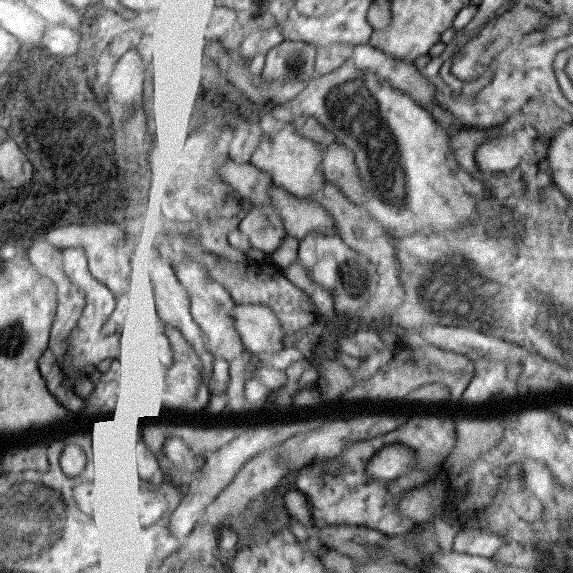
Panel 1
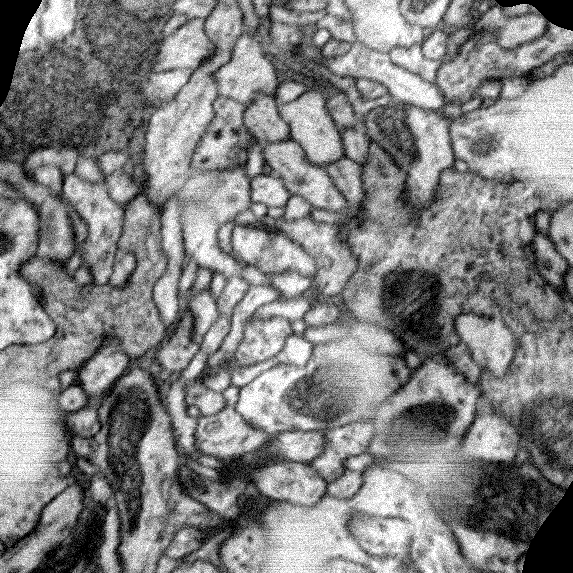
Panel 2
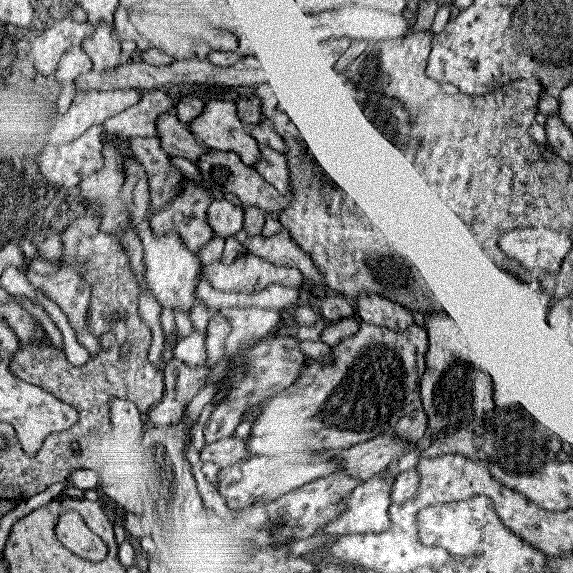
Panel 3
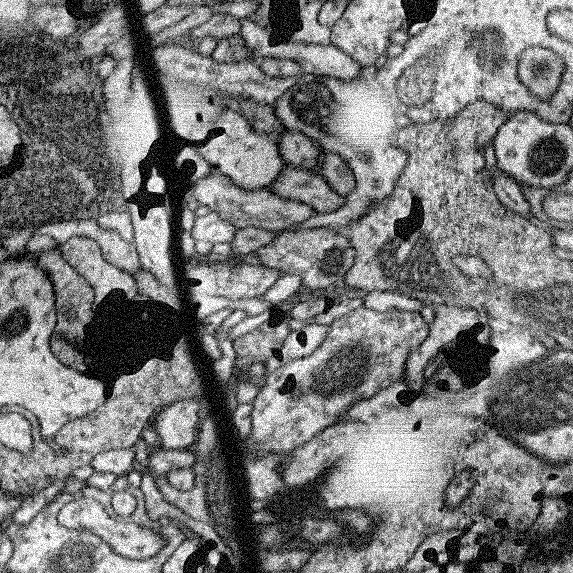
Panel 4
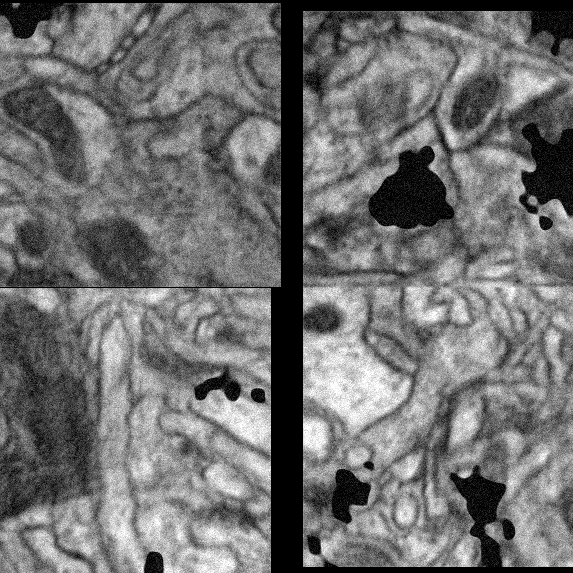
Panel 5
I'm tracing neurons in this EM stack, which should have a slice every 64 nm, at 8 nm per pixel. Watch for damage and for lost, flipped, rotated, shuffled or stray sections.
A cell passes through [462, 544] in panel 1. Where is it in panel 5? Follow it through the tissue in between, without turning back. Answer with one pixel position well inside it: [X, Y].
[506, 270]

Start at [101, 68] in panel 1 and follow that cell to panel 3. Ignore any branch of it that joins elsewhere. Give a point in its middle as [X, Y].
[89, 108]

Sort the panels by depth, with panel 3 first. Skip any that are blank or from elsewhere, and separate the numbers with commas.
3, 2, 4, 5, 1

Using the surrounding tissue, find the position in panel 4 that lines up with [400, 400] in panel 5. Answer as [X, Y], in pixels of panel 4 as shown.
[93, 404]

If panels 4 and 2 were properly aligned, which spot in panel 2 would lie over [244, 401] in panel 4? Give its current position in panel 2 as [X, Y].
[237, 383]

